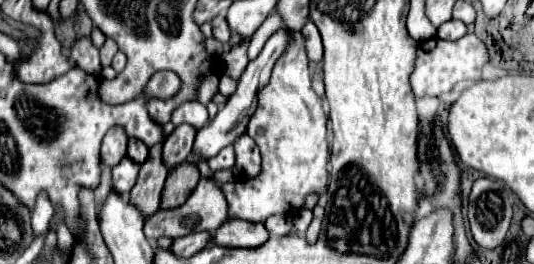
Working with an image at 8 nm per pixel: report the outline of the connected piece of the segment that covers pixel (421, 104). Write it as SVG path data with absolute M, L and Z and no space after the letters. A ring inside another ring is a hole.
M465 35L457 41L441 41L437 37L421 41L417 47L413 73L409 75L420 124L433 127L436 116L445 113L448 115L447 108L451 107L462 90L473 81L481 79L481 69L487 59L487 47L475 35Z

